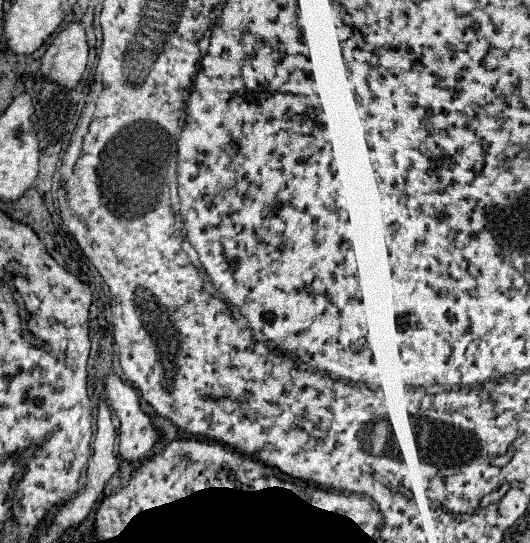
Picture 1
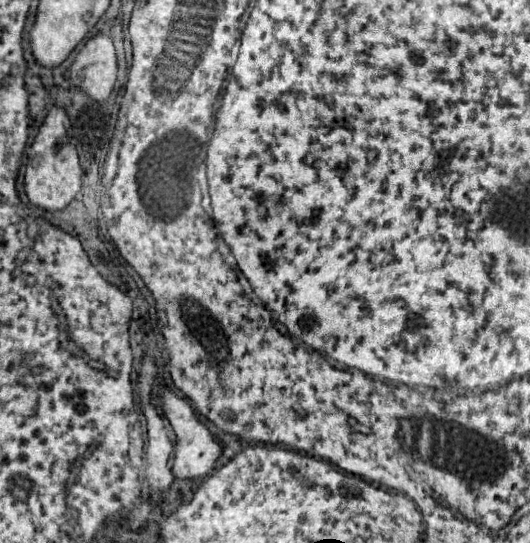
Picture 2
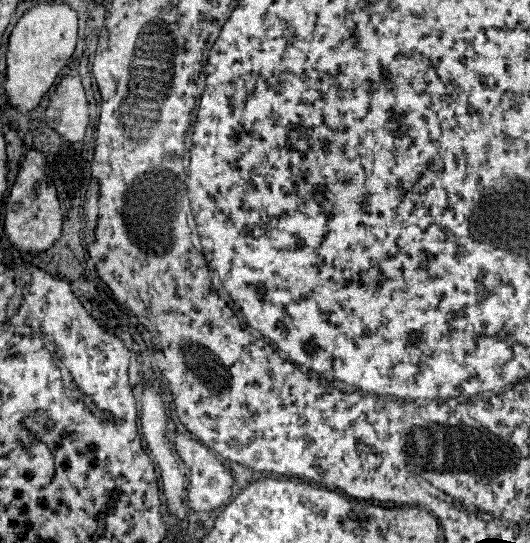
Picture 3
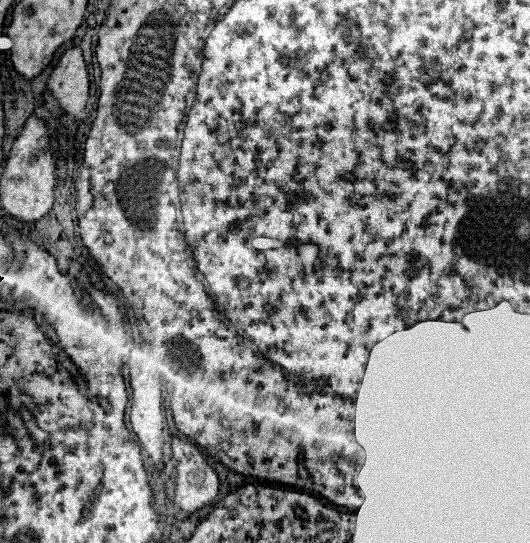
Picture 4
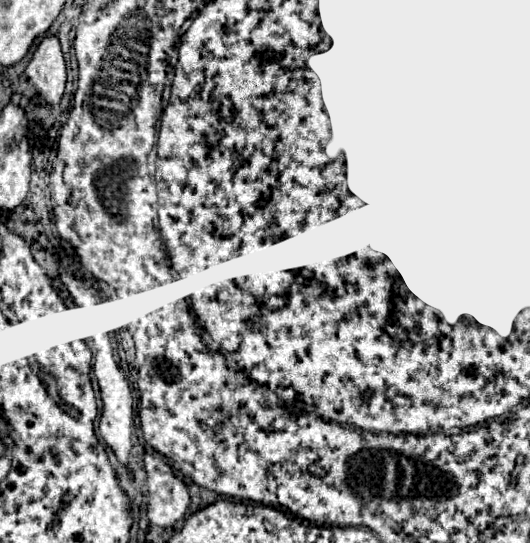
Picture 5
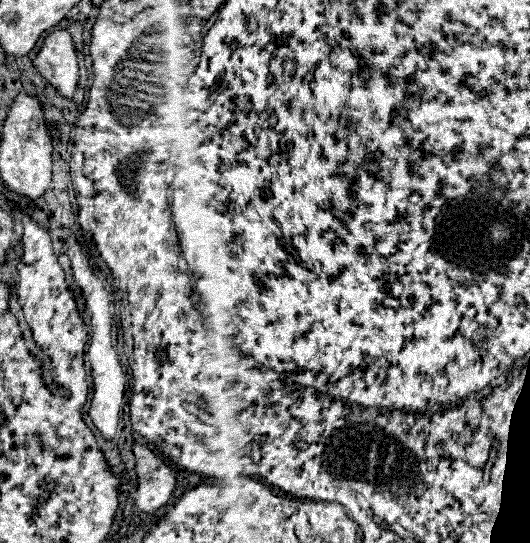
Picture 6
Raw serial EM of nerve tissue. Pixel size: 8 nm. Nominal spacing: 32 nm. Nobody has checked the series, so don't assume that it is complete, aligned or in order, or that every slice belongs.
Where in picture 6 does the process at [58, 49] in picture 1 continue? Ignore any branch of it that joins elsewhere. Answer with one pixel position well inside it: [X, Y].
[57, 63]

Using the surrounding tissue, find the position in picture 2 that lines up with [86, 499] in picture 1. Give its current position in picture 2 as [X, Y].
[143, 510]

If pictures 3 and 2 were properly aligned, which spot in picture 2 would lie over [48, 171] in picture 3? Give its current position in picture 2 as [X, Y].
[72, 126]

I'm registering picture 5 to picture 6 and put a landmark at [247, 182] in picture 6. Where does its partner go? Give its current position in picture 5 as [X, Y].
[243, 196]

